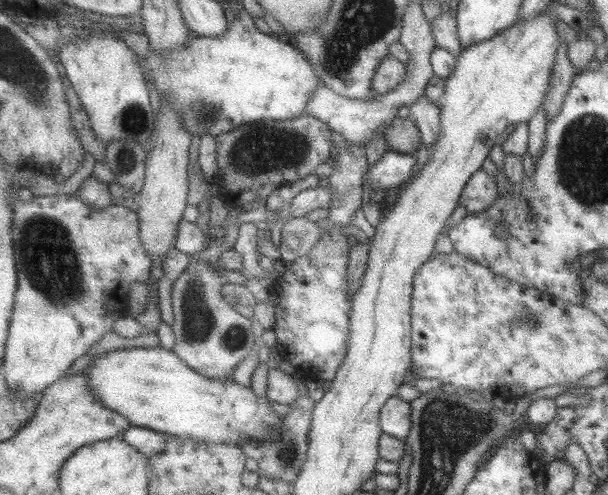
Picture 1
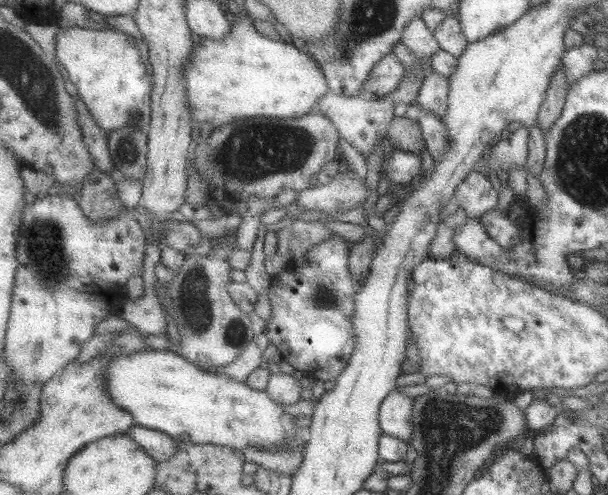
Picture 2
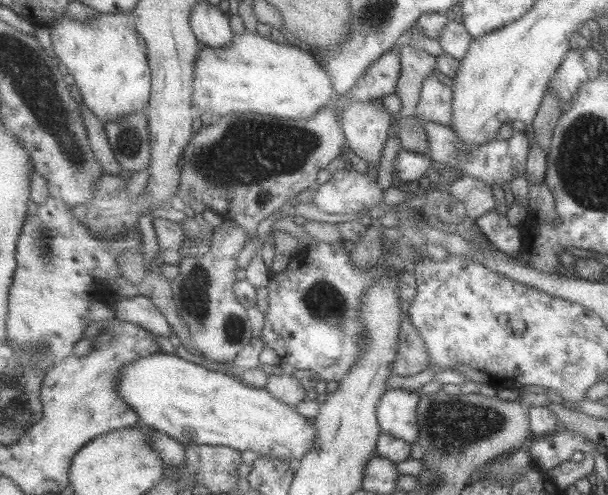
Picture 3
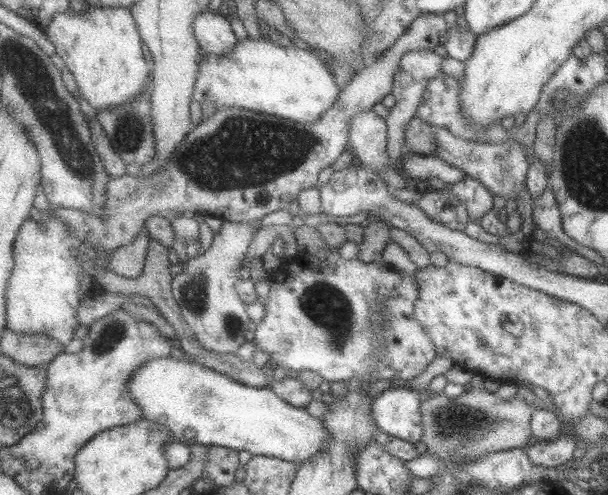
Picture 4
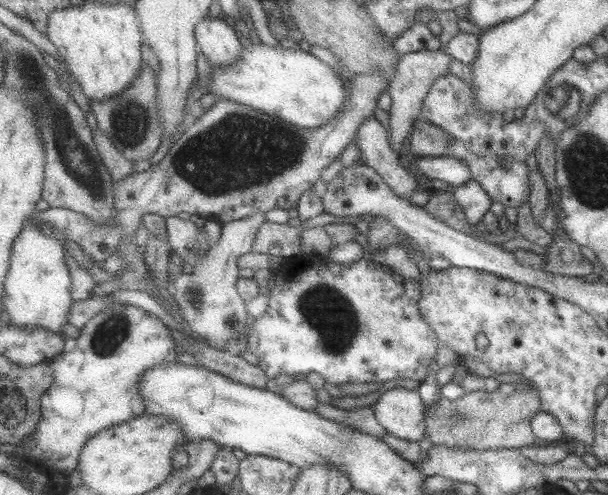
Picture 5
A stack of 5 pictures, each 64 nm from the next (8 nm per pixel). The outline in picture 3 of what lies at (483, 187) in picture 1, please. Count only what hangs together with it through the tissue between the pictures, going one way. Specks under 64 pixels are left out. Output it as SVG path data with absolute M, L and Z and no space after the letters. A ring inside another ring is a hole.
M474 176L459 177L449 188L451 194L454 194L466 206L468 217L475 221L497 206L493 189L493 186L485 184Z

